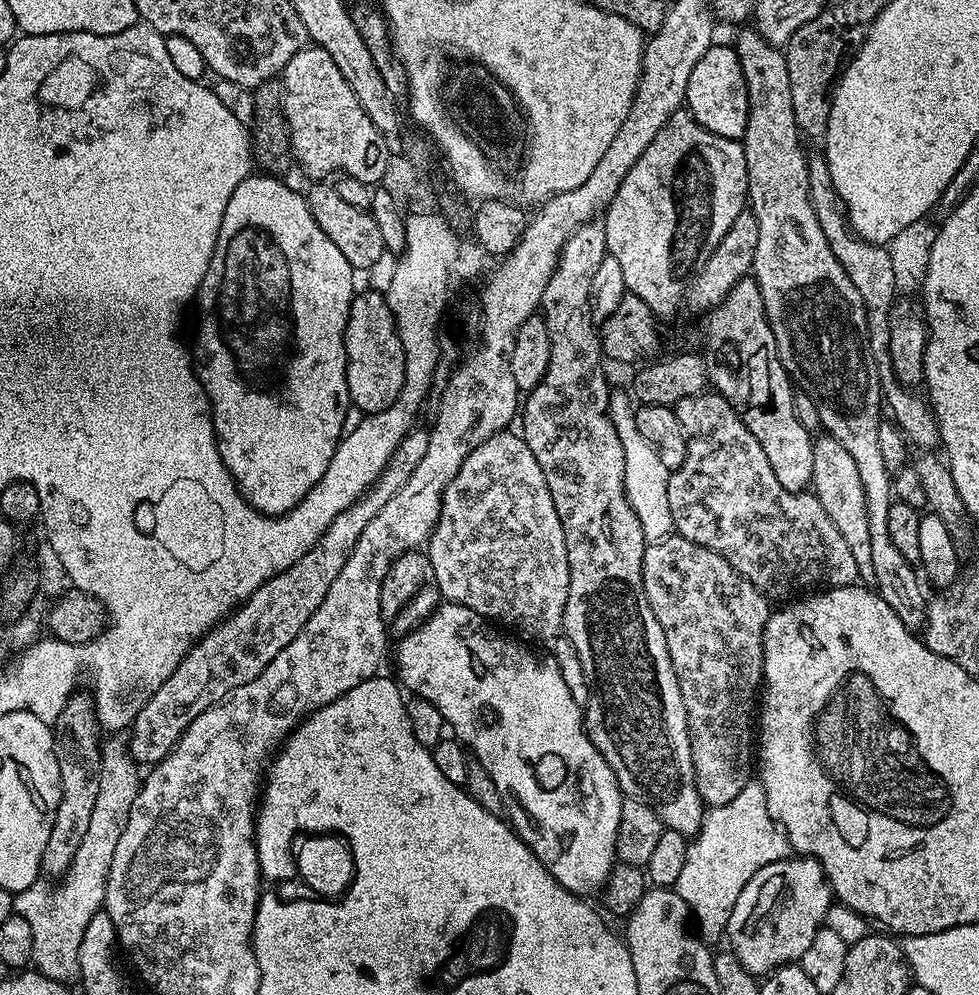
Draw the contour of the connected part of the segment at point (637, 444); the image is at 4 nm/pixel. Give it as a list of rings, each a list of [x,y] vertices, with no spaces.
[[[613,391],[608,397],[608,417],[618,432],[618,442],[622,442],[622,454],[626,458],[624,471],[624,493],[638,514],[638,522],[642,522],[642,534],[645,541],[655,542],[673,535],[672,518],[670,516],[670,498],[668,497],[668,478],[670,470],[662,466],[658,454],[654,454],[654,446],[642,438],[636,421],[637,405],[627,391]]]

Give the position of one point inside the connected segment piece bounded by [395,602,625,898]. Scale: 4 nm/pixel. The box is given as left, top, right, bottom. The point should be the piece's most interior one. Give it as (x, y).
(511, 709)

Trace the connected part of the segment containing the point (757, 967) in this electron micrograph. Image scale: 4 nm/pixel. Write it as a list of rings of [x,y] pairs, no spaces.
[[[793,855],[762,866],[746,882],[732,907],[726,940],[732,943],[729,944],[731,951],[748,973],[763,978],[783,964],[800,961],[833,903],[832,888],[820,863],[810,856]]]

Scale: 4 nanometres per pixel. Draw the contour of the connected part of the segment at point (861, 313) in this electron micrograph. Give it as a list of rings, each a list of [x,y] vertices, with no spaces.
[[[744,26],[737,32],[740,33],[736,36],[734,47],[742,66],[742,78],[746,78],[748,95],[748,121],[742,141],[746,154],[748,204],[750,211],[758,218],[758,250],[754,250],[751,275],[762,294],[764,313],[774,334],[776,353],[782,366],[793,385],[806,393],[814,406],[818,406],[821,429],[842,442],[858,466],[862,490],[866,490],[866,522],[870,522],[870,562],[874,566],[875,591],[880,593],[886,606],[890,606],[890,610],[894,610],[894,614],[898,614],[898,618],[902,618],[908,628],[920,630],[924,627],[924,616],[928,613],[928,600],[920,585],[921,577],[913,561],[902,558],[900,551],[894,547],[890,529],[886,527],[886,518],[890,515],[894,497],[892,476],[886,470],[886,462],[882,462],[882,453],[878,447],[882,393],[880,379],[876,376],[876,363],[874,358],[870,358],[866,310],[862,306],[862,298],[858,298],[858,290],[854,290],[854,282],[850,282],[850,278],[846,278],[846,270],[838,266],[838,258],[834,258],[830,245],[826,243],[826,234],[822,234],[822,226],[818,226],[818,218],[814,218],[814,206],[810,206],[808,156],[800,145],[802,133],[794,118],[790,73],[786,70],[784,53],[777,45],[766,42],[766,38],[762,38],[755,27]]]

